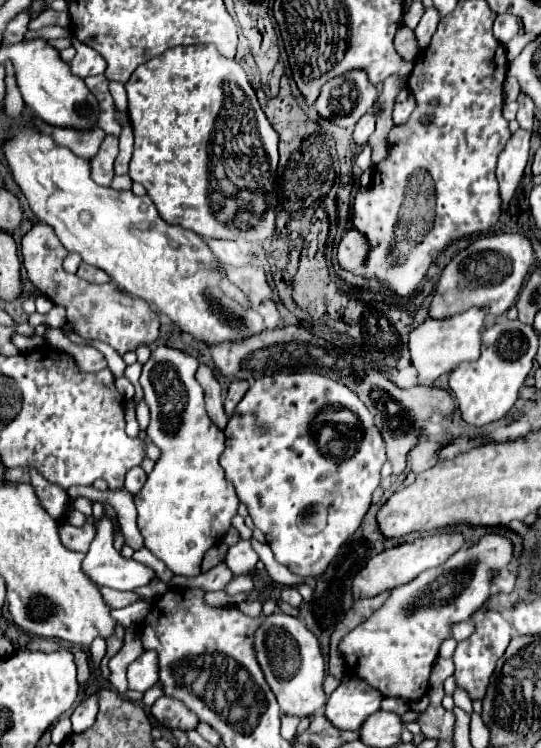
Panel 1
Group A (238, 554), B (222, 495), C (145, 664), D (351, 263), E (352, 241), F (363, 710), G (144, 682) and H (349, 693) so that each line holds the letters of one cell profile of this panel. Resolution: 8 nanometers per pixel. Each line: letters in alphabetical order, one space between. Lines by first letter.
A
B
C G
D E
F H

